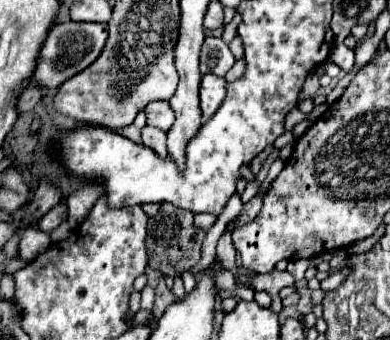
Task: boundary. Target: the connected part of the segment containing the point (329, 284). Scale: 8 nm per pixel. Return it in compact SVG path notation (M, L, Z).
M347 266L343 267L337 274L334 273L321 282L321 289L328 292L338 288L338 286L345 280L346 276L350 274L351 270Z

